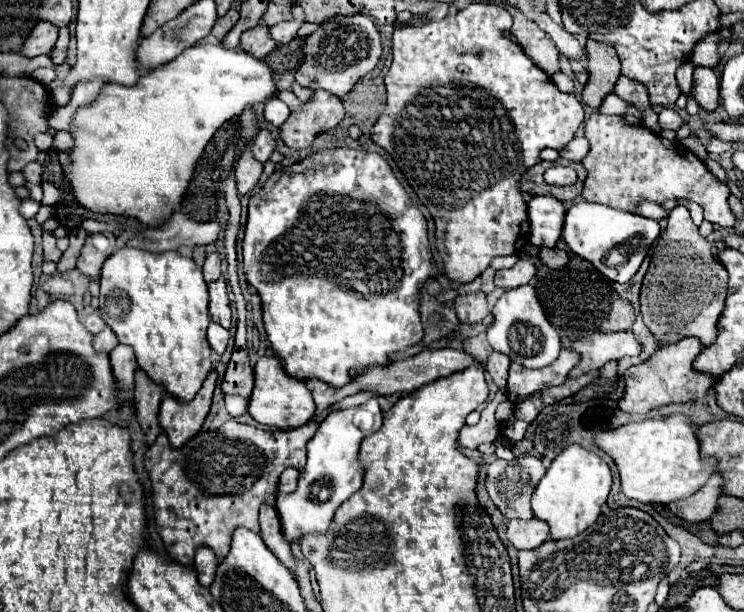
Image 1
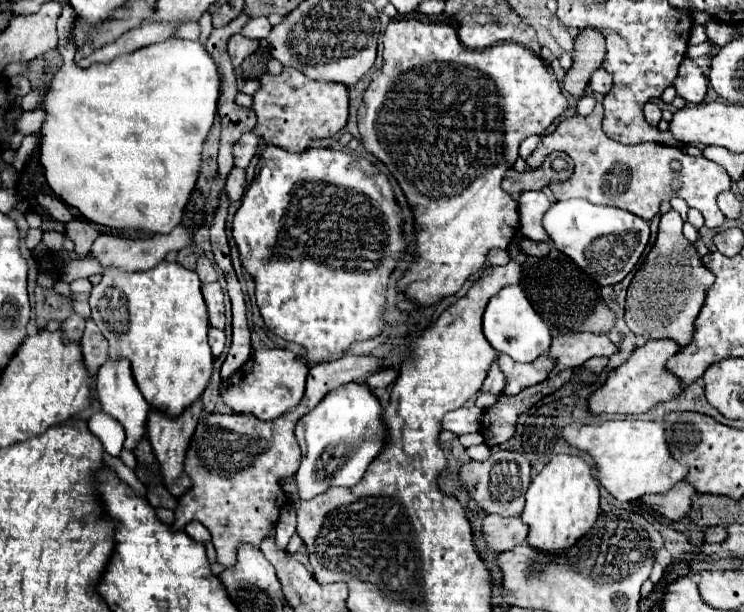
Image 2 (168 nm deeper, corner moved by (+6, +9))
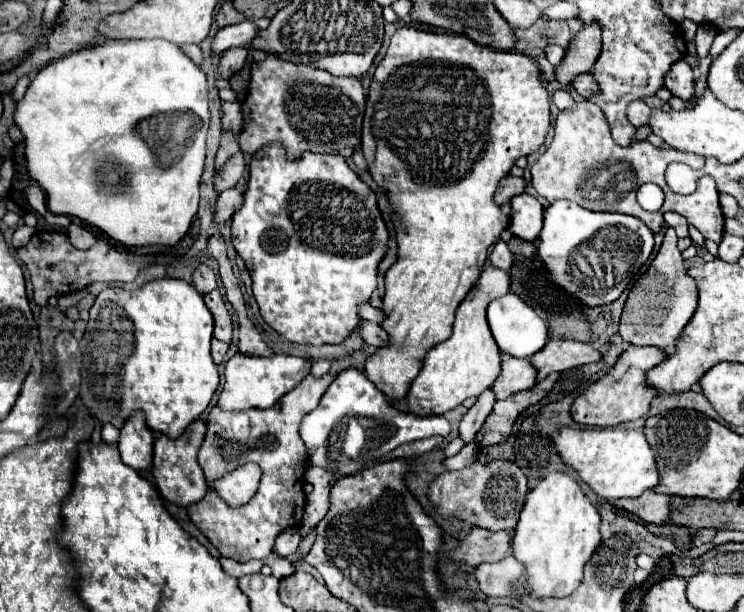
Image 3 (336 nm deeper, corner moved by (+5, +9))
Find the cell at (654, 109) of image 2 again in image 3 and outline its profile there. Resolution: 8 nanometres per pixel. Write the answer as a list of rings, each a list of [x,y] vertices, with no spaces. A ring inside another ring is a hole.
[[[637,99],[637,101],[629,103],[629,107],[627,107],[627,119],[629,119],[629,123],[633,123],[633,127],[641,127],[641,125],[645,125],[649,121],[649,111],[651,109],[647,107],[647,103],[641,101],[641,99]]]

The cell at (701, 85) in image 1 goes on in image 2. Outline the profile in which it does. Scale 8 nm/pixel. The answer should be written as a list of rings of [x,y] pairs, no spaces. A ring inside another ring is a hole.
[[[684,59],[684,63],[680,65],[674,87],[676,87],[678,95],[684,97],[688,103],[702,103],[706,97],[708,81],[706,81],[702,69],[694,61]]]

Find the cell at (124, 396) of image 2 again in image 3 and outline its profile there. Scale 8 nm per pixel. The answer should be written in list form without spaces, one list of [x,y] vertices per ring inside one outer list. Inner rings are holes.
[[[137,413],[121,429],[117,445],[125,465],[133,467],[135,471],[147,471],[153,467],[153,443],[153,431],[145,427],[145,417]]]

